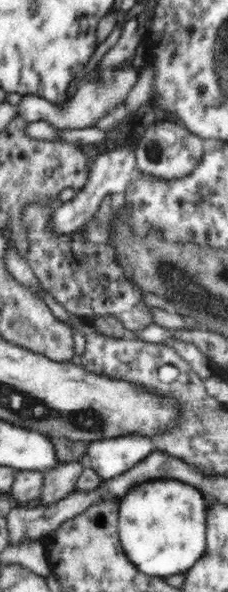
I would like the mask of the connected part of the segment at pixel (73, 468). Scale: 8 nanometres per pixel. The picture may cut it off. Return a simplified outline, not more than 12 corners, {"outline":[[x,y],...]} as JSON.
{"outline":[[87,458],[44,473],[38,502],[51,506],[77,490]]}

